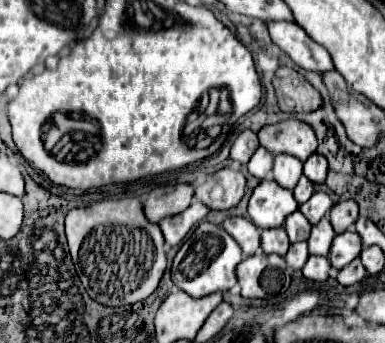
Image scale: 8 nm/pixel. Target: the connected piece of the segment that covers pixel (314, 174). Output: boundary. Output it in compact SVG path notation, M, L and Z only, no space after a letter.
M314 153L308 157L308 161L304 163L304 175L312 181L312 183L324 183L328 173L328 161L326 157L322 157L320 153Z

